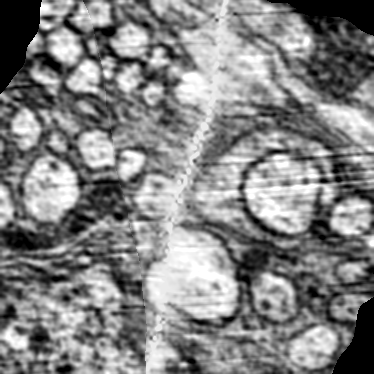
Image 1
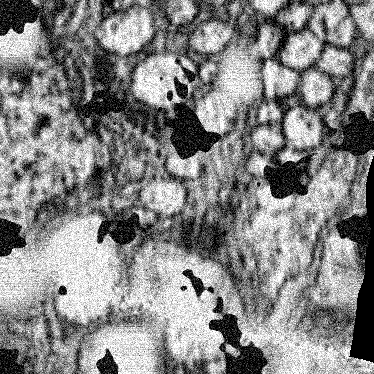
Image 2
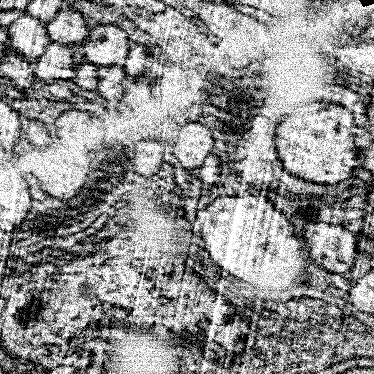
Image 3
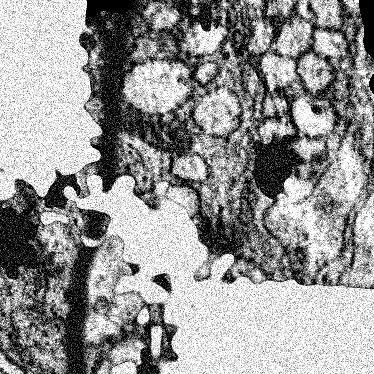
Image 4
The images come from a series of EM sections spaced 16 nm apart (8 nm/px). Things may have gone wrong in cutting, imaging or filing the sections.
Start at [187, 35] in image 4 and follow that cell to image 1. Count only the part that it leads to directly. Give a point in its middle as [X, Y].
[27, 130]

